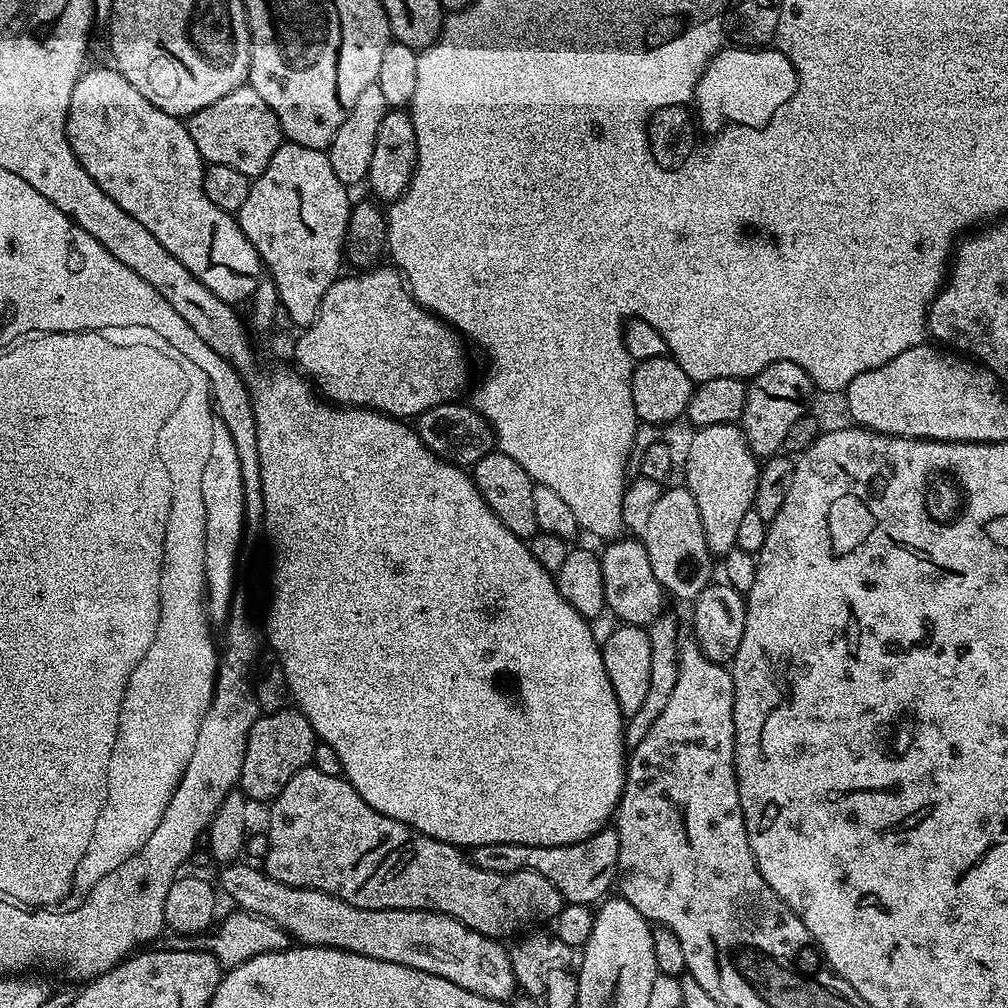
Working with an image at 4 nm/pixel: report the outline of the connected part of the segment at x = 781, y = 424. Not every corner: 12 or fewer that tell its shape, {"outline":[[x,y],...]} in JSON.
{"outline":[[779,360],[747,381],[739,418],[758,458],[783,449],[814,385]]}

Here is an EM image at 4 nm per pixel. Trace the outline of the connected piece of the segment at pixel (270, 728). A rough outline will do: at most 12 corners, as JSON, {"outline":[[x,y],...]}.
{"outline":[[289,706],[260,714],[238,781],[271,802],[312,764],[318,737]]}

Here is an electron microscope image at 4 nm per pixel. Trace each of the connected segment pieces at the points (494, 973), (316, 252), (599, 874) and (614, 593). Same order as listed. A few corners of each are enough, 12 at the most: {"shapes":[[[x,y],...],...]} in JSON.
{"shapes":[[[244,863],[237,909],[337,948],[517,995],[509,949],[444,912],[359,908]],[[281,143],[238,213],[303,330],[341,275],[353,201]],[[609,826],[562,846],[490,842],[470,859],[490,874],[522,870],[592,906],[617,883]],[[613,539],[600,556],[606,608],[647,626],[666,593],[639,539]]]}

